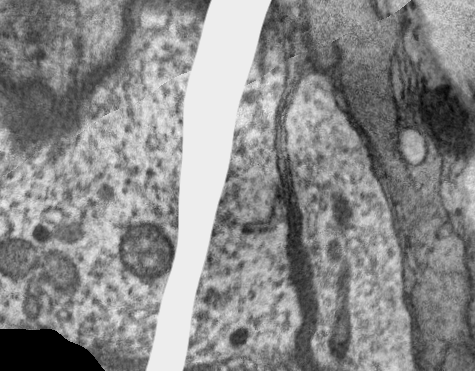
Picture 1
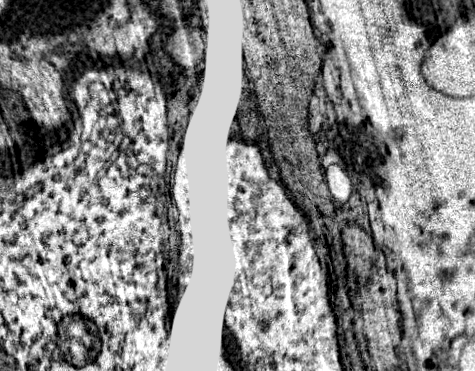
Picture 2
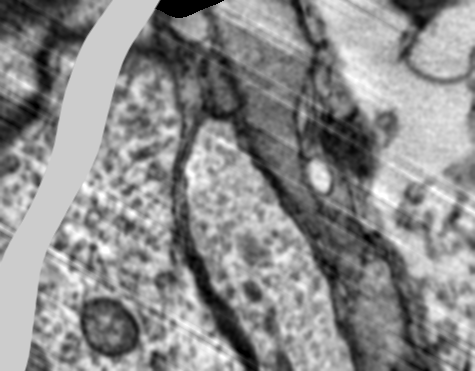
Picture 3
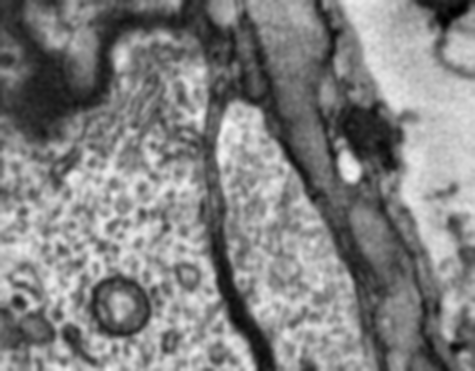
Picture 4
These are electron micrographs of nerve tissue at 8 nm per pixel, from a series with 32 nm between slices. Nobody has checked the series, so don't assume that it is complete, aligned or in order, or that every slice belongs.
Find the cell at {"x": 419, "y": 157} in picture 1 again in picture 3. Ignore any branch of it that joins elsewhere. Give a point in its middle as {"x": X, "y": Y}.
{"x": 319, "y": 176}

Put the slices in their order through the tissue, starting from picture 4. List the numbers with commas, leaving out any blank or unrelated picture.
4, 2, 3, 1

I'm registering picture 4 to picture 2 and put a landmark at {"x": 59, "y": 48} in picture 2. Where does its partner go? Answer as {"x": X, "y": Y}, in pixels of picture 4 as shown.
{"x": 106, "y": 16}

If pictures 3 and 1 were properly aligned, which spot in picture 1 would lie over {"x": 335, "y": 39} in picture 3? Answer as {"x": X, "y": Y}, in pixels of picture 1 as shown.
{"x": 423, "y": 0}

